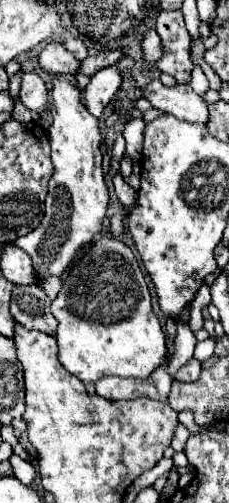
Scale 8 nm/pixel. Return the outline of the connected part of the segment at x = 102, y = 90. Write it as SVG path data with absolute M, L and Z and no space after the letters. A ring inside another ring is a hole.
M108 65L92 75L88 87L84 89L84 103L94 117L102 117L106 105L114 99L122 85L122 73L116 65Z

